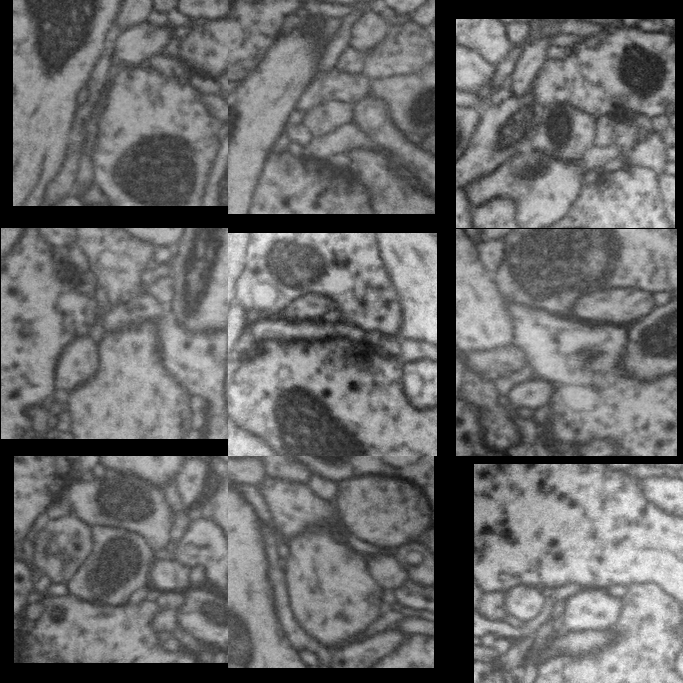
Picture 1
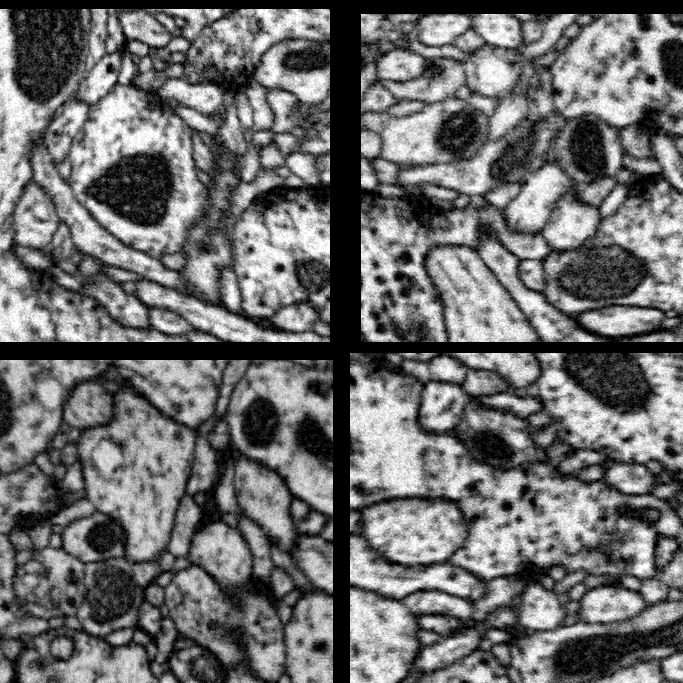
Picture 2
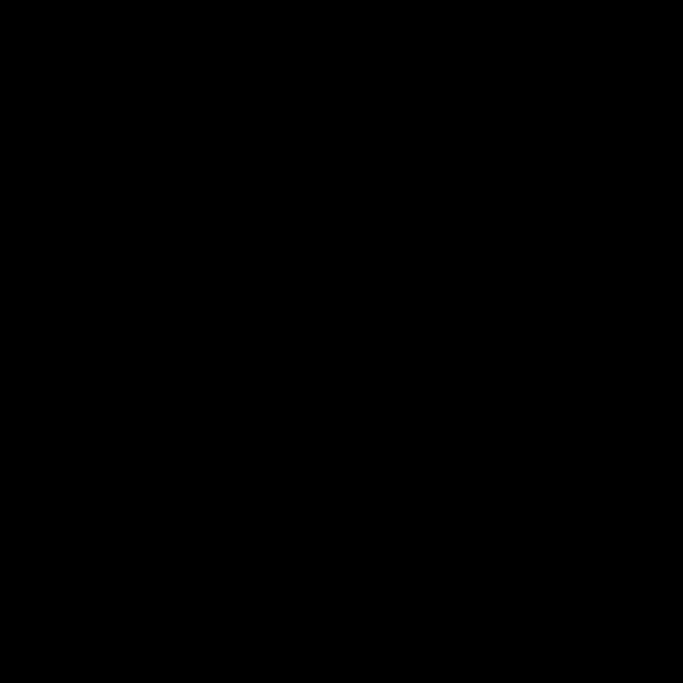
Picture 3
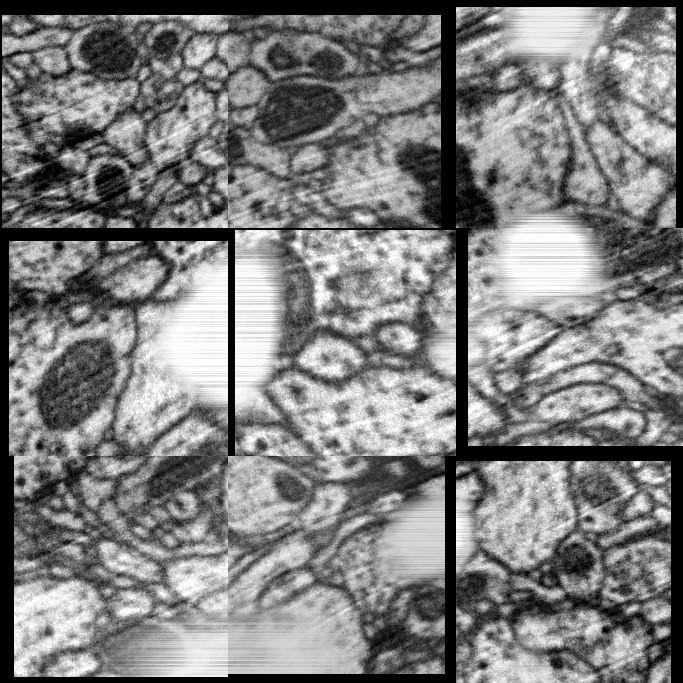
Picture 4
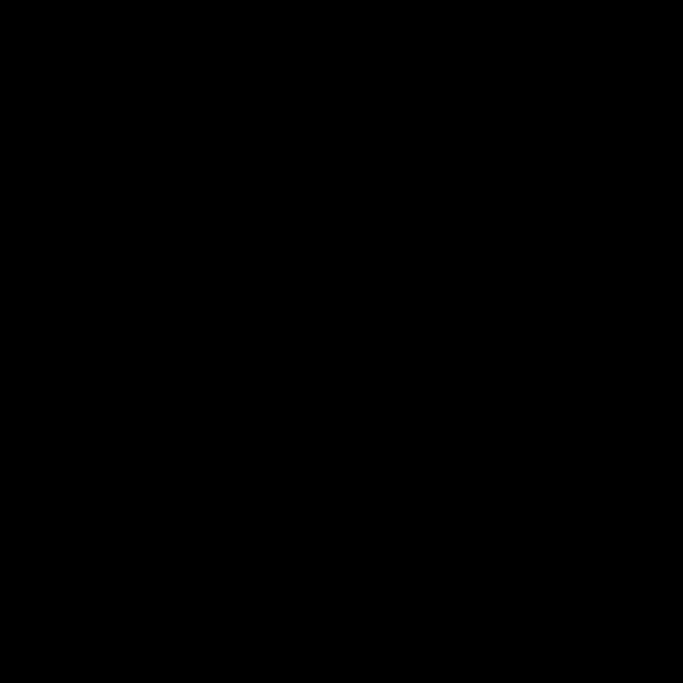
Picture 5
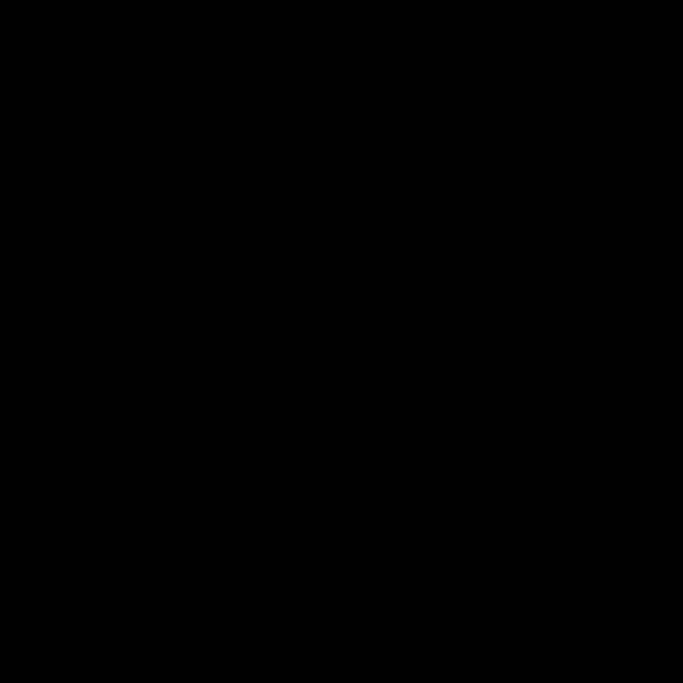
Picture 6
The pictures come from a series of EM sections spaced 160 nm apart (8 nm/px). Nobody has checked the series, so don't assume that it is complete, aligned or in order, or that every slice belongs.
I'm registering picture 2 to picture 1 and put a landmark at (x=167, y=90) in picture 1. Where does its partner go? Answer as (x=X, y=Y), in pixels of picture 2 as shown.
(x=139, y=116)

